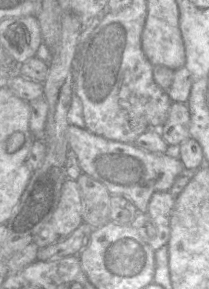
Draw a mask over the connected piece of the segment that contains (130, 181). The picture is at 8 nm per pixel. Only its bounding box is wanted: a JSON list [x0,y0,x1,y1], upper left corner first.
[67,124,185,213]

